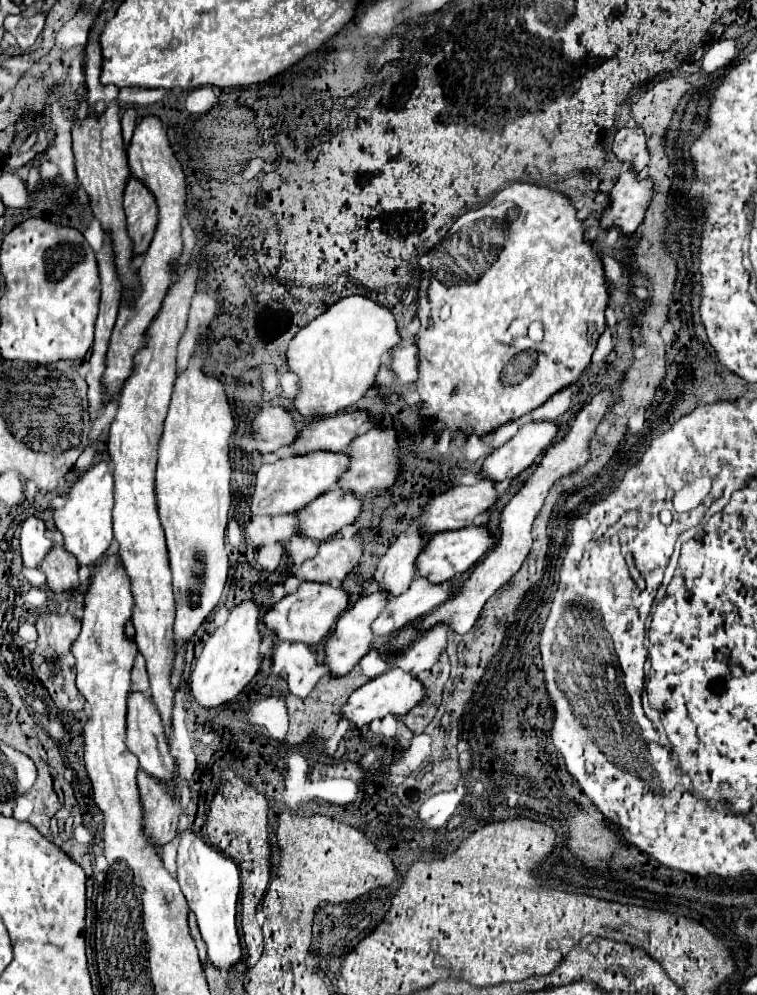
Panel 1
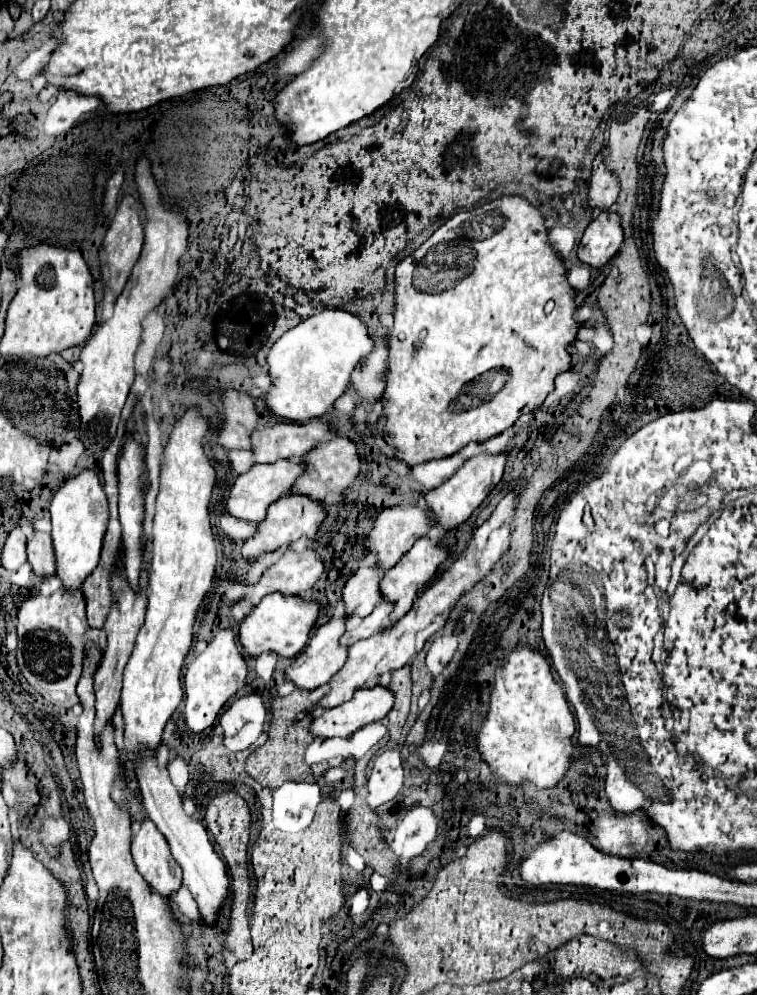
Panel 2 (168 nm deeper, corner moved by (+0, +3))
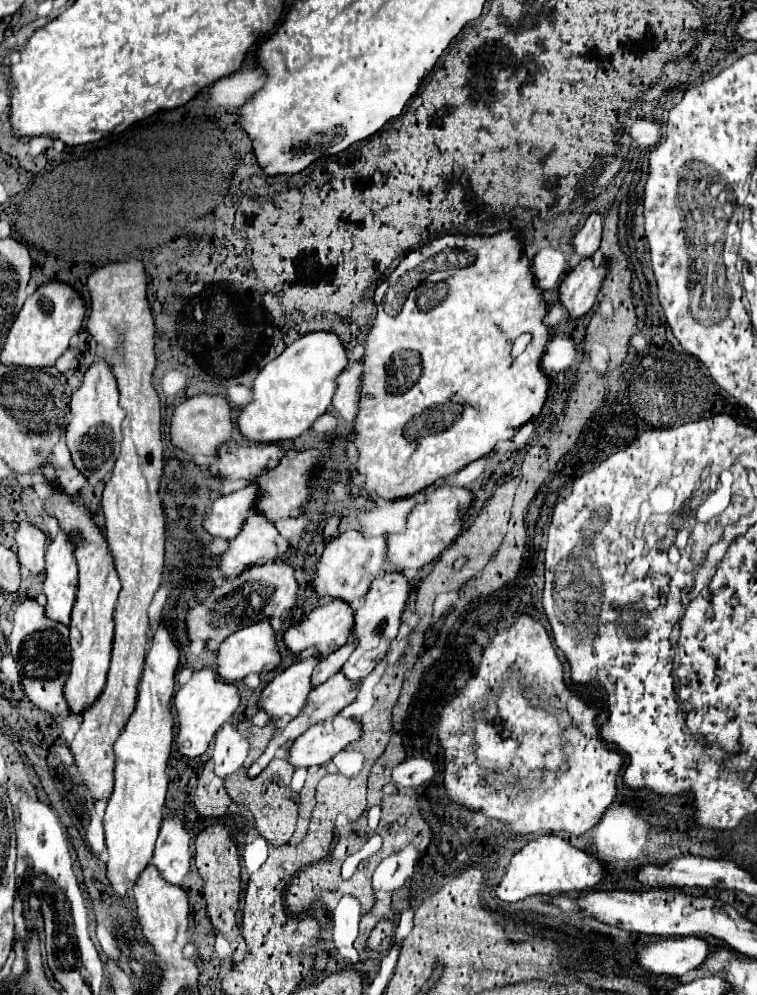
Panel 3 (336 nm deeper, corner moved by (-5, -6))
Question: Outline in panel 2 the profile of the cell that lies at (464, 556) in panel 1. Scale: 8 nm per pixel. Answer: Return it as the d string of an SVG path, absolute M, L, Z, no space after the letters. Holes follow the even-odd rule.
M421 537L419 541L415 541L415 545L397 561L395 567L391 567L391 569L383 575L383 579L381 579L381 583L379 583L379 593L381 593L383 601L391 601L391 603L395 605L395 609L391 611L391 617L387 619L387 623L383 625L383 629L385 629L385 627L391 627L395 621L399 621L399 619L409 611L409 607L411 607L413 599L417 597L417 593L421 593L423 587L437 575L439 565L443 565L443 563L449 561L449 559L451 559L451 557L449 557L449 551L443 549L443 547L439 547L437 543L433 543L431 539Z

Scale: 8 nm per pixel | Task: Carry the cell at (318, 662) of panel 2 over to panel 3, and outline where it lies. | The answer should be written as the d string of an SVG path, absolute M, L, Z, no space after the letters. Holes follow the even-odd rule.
M320 654L298 660L284 672L280 672L262 692L260 708L266 710L272 720L290 714L292 718L308 704L312 692L312 672L320 664Z

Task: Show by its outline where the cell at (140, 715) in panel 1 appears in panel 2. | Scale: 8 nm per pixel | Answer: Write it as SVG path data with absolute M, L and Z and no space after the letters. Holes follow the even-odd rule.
M153 751L145 753L145 757L139 759L137 769L139 769L137 775L139 775L139 787L141 787L147 817L167 837L171 853L183 869L183 883L189 887L193 899L197 901L203 919L209 923L215 923L217 911L229 893L229 875L227 875L225 863L221 861L221 857L215 853L213 845L209 843L209 835L207 835L205 827L199 821L185 815L183 801L181 801L179 793L175 791L167 769L157 767L157 753L153 753Z

